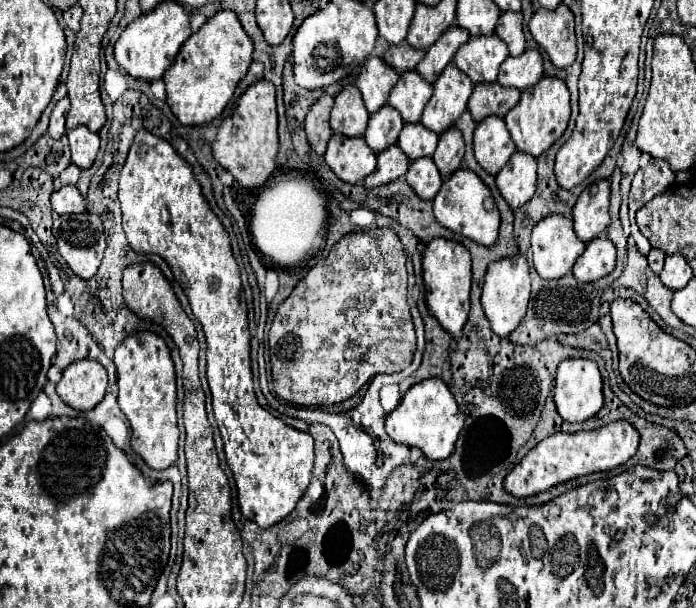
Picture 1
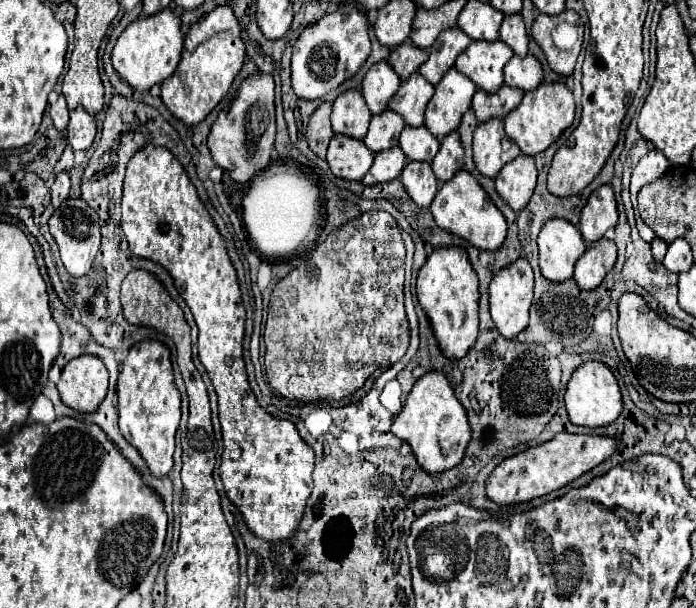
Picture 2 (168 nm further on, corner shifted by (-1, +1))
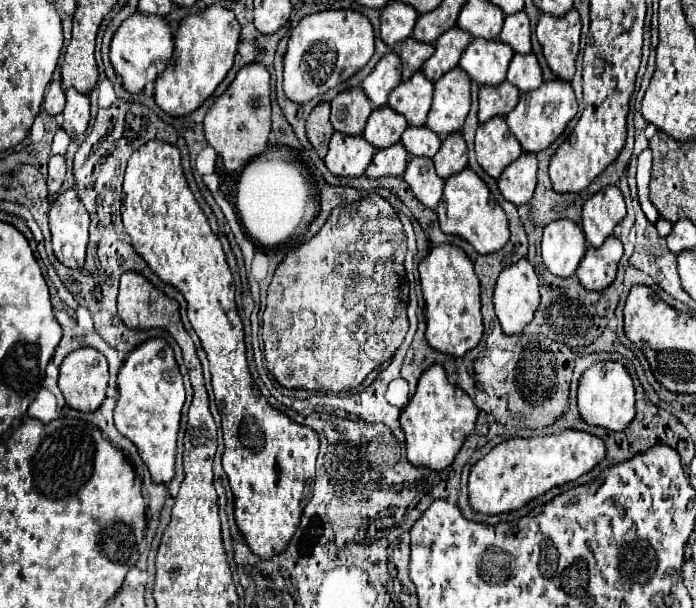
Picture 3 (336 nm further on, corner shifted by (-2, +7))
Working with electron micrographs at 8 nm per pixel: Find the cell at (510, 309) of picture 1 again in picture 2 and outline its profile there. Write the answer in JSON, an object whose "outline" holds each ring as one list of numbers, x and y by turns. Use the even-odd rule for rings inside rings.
{"outline":[[519,257,515,263,509,267,503,267,489,285,489,307,491,307,491,317,497,327,497,331,507,337,515,339,521,329,527,327,529,323,529,309,533,301,533,269,525,257]]}

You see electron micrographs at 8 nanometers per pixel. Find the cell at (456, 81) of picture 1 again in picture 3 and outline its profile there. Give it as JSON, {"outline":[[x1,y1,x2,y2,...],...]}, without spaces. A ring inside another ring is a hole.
{"outline":[[452,69,438,79,434,91,434,103,428,113,426,127,438,137,458,133,470,111,470,77,460,69]]}

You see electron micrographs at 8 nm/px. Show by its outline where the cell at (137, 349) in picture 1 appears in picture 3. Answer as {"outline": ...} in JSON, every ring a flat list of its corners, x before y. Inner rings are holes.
{"outline":[[150,339,138,345,138,349,128,355,118,373,118,393,120,397,114,409,116,429,136,445,152,481,164,485,170,483,176,475,176,435,180,427,180,411,184,405,182,375,172,347,164,339]]}

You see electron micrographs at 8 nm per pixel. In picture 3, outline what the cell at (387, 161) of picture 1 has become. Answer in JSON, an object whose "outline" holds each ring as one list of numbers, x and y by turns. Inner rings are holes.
{"outline":[[396,143,392,147,386,147,378,151,372,159,372,163,366,169,368,177,386,177,386,175,402,175,408,165,408,153,402,143]]}

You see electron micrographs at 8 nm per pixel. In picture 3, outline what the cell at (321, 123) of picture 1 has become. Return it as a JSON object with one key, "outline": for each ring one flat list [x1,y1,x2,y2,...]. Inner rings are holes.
{"outline":[[324,101,324,103,316,105,306,119,308,141,312,143,312,147,314,147,314,151,318,153,320,159,326,157,332,133,334,133,334,129,332,129,332,123,330,123,330,103]]}

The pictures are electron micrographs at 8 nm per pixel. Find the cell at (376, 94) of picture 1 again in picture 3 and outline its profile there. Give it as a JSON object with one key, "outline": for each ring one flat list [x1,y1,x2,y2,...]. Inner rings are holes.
{"outline":[[386,53,374,71,362,81,362,89,366,97,376,105,382,107,388,101,388,93,400,83,402,77,402,61,396,53]]}

